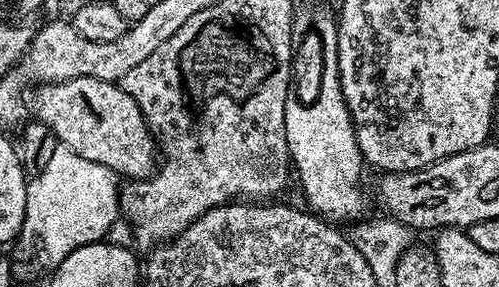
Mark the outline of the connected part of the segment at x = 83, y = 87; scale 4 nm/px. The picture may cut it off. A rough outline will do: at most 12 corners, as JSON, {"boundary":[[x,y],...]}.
{"boundary":[[45,82],[30,98],[59,145],[128,180],[158,143],[123,85]]}

